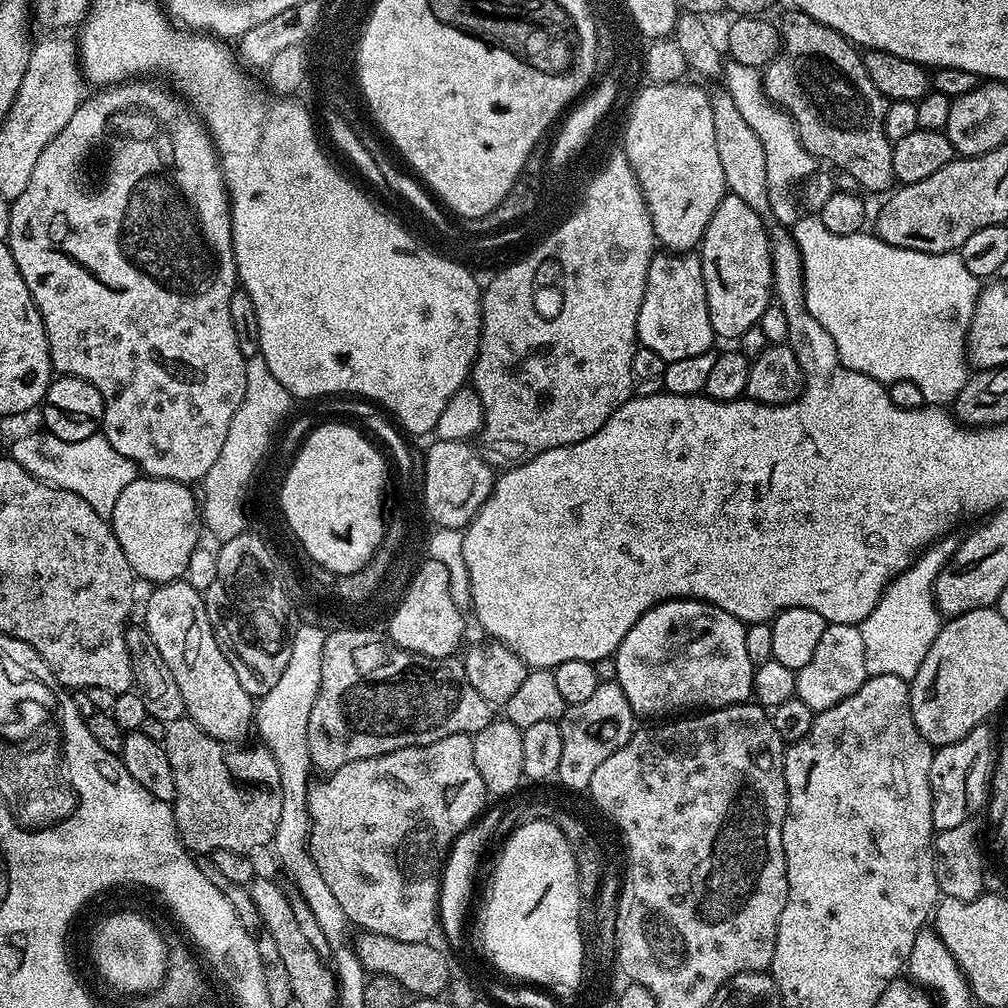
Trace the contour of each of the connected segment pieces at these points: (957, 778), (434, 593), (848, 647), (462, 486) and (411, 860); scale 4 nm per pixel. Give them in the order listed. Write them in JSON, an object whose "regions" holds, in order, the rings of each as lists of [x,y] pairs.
{"regions":[[[[983,723],[966,738],[958,738],[958,742],[950,742],[946,746],[936,748],[930,762],[930,786],[932,787],[932,826],[936,832],[954,830],[954,826],[962,826],[973,819],[976,811],[987,805],[992,783],[992,767],[996,764],[997,745],[994,743],[994,732]]],[[[431,558],[425,559],[415,569],[404,596],[387,620],[386,635],[399,648],[430,658],[452,656],[464,636],[466,616],[450,594],[450,574],[446,574],[446,566]]],[[[828,624],[825,627],[814,655],[806,666],[795,669],[795,699],[806,702],[813,714],[826,710],[844,698],[850,698],[869,678],[866,670],[866,646],[862,643],[862,634],[854,624]]],[[[433,439],[431,441],[432,445],[428,448],[428,453],[424,456],[424,480],[422,476],[422,487],[423,487],[423,511],[428,512],[429,518],[433,525],[439,526],[441,528],[457,528],[465,529],[467,528],[470,521],[475,518],[480,513],[480,508],[486,502],[486,498],[492,492],[492,486],[494,483],[494,468],[493,465],[489,464],[487,460],[484,459],[483,455],[479,451],[476,452],[471,448],[471,443],[468,440],[438,440]]],[[[450,734],[450,738],[442,738],[438,742],[430,742],[429,744],[415,744],[409,748],[399,748],[393,752],[387,752],[381,756],[375,756],[374,758],[362,758],[361,760],[355,760],[350,762],[346,766],[342,766],[338,770],[327,773],[323,778],[317,782],[309,783],[308,785],[308,809],[310,810],[310,818],[312,819],[312,829],[310,830],[310,854],[314,858],[314,862],[318,865],[318,870],[322,873],[323,880],[330,885],[330,891],[334,893],[334,898],[338,898],[338,903],[342,905],[342,910],[346,910],[346,918],[353,925],[357,924],[357,929],[373,932],[374,934],[386,934],[386,938],[394,938],[395,940],[401,940],[402,942],[418,942],[419,940],[427,941],[428,936],[432,932],[432,927],[436,928],[438,924],[439,900],[440,900],[440,879],[443,877],[444,864],[447,862],[448,855],[451,852],[452,845],[459,835],[462,835],[472,824],[475,824],[478,817],[485,811],[486,793],[484,791],[484,783],[481,776],[478,774],[478,766],[474,766],[474,746],[472,745],[472,736],[462,734]]]]}

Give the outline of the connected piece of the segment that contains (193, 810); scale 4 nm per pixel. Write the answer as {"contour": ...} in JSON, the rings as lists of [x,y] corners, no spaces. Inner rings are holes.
{"contour":[[[187,718],[167,724],[162,743],[166,758],[170,758],[170,770],[174,770],[176,798],[172,812],[176,815],[176,829],[189,852],[211,854],[218,850],[234,850],[252,854],[255,848],[267,849],[271,845],[282,814],[282,782],[278,782],[278,762],[274,762],[274,754],[269,748],[244,749],[244,746],[223,744],[210,738],[210,734]]]}

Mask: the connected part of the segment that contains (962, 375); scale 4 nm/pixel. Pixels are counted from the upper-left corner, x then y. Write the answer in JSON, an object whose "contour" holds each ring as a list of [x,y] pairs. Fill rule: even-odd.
{"contour":[[[816,214],[801,215],[800,219],[791,225],[790,231],[802,254],[806,310],[810,310],[810,314],[814,314],[814,318],[818,318],[818,322],[824,327],[826,334],[830,334],[830,338],[834,338],[836,353],[841,362],[850,370],[858,370],[858,374],[866,374],[885,386],[894,382],[914,382],[914,386],[918,386],[918,390],[922,390],[925,405],[951,405],[970,375],[970,361],[967,357],[968,331],[970,330],[970,322],[974,318],[974,310],[982,287],[978,277],[970,274],[970,270],[966,270],[966,262],[962,262],[959,251],[926,254],[918,250],[902,250],[898,246],[890,246],[886,242],[882,242],[879,236],[868,230],[845,236],[830,234],[830,230],[826,230],[826,226]]]}

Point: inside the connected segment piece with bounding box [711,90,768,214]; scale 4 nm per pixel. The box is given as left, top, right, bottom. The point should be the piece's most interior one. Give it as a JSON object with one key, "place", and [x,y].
{"place":[743,162]}

